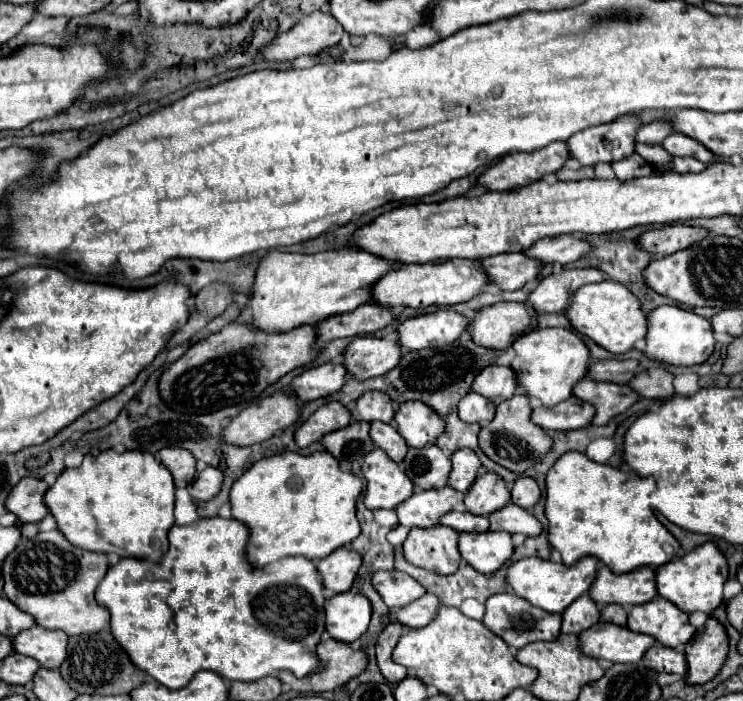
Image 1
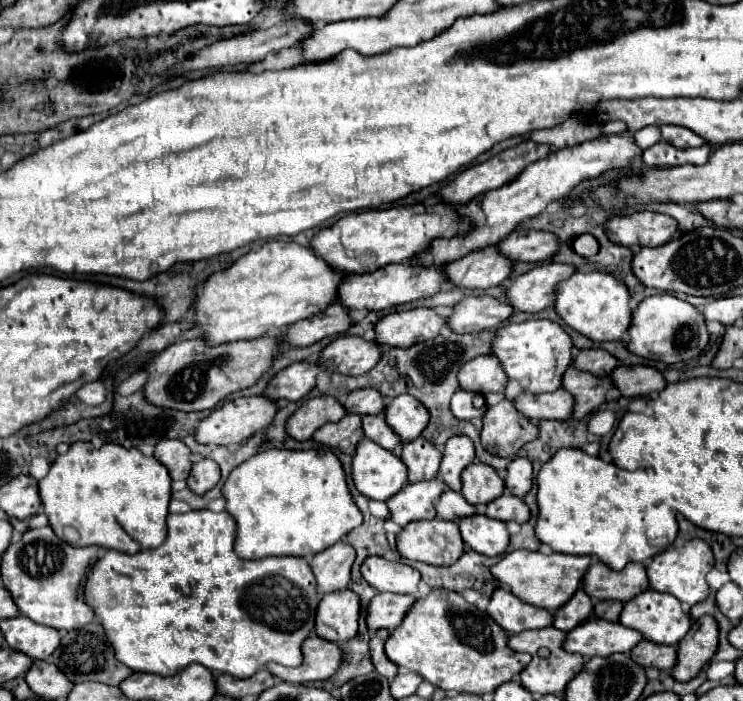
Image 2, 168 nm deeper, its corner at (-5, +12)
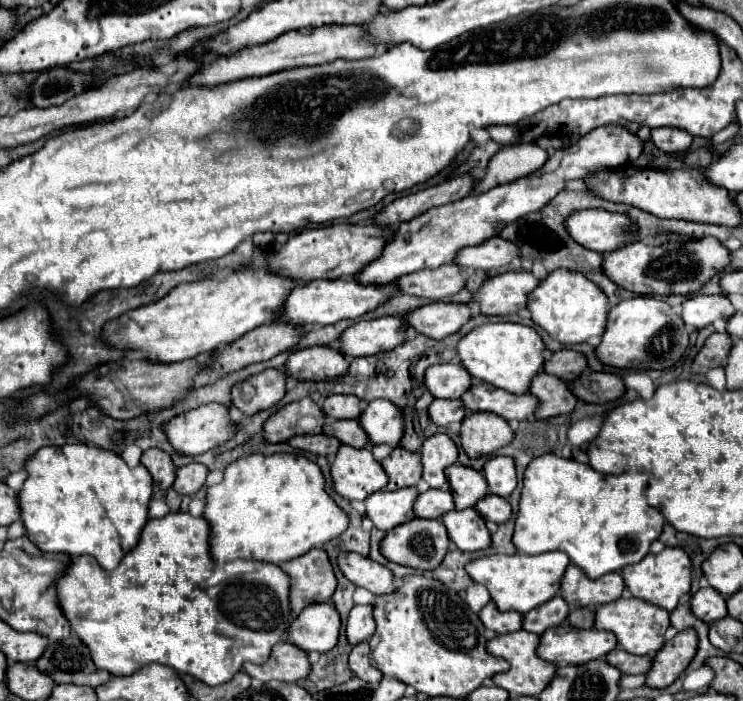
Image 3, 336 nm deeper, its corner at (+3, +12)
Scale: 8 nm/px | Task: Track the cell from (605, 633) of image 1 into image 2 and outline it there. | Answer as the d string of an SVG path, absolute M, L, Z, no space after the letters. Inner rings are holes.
M590 618L584 624L576 626L572 632L568 632L562 646L566 652L576 652L590 658L606 658L616 652L630 652L640 640L642 636L638 632L632 632L618 622Z

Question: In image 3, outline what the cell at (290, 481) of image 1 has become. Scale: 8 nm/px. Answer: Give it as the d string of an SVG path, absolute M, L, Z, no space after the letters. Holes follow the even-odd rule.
M302 454L238 458L224 470L224 480L208 488L204 518L212 526L214 562L244 558L282 564L314 546L324 546L348 528L348 514L326 492L320 466Z

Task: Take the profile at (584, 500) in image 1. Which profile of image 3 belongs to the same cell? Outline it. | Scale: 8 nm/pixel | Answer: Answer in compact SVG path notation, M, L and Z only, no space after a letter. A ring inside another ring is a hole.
M544 454L534 458L524 472L520 514L514 544L526 554L552 550L566 552L586 576L600 578L628 564L640 562L650 544L662 534L664 516L648 504L646 482L640 472L600 474L574 458Z

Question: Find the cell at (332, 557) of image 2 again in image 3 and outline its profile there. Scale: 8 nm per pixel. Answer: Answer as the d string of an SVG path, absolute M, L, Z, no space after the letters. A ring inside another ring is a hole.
M312 548L310 552L284 562L282 570L292 578L290 602L294 614L300 614L310 604L328 602L338 584L330 558L322 548Z

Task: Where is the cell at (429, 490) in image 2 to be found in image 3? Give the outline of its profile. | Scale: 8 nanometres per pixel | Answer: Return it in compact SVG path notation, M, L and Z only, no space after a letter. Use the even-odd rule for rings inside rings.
M400 488L400 490L380 490L364 500L366 516L374 522L378 530L392 530L398 524L414 520L412 504L416 502L416 488Z

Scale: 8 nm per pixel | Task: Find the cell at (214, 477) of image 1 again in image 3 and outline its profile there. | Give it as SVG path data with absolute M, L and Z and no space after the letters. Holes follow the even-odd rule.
M192 462L188 466L182 466L176 470L176 482L174 482L174 490L180 492L180 494L196 494L204 482L206 482L206 474L208 474L208 468L204 464L198 464L198 462Z

